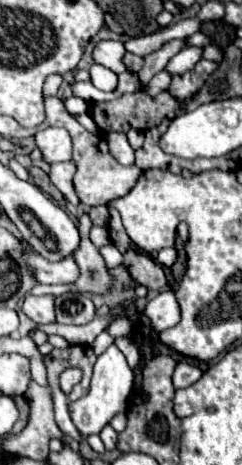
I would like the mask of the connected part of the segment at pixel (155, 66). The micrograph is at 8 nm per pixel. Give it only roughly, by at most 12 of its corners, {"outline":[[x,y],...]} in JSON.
{"outline":[[166,43],[162,49],[146,57],[144,67],[138,71],[142,85],[174,57],[184,43]]}

